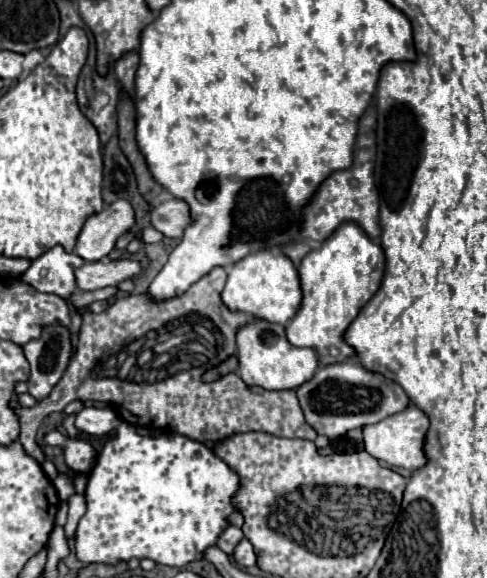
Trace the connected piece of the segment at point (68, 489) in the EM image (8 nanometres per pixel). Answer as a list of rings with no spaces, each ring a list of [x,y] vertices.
[[[59,473],[59,475],[53,479],[53,485],[55,485],[57,495],[59,495],[61,499],[67,499],[69,495],[73,495],[73,493],[75,493],[75,489],[73,489],[71,481],[69,481],[69,479],[67,479],[63,473]]]

